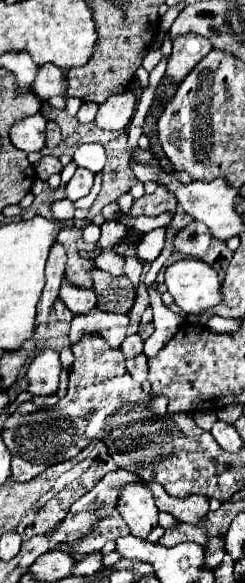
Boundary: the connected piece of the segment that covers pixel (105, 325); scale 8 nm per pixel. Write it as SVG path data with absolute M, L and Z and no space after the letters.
M94 308L88 314L74 316L72 332L68 334L68 338L70 338L70 346L74 346L86 334L102 336L110 348L118 350L126 338L126 330L128 330L126 314L112 314L112 312L102 312L102 310Z

